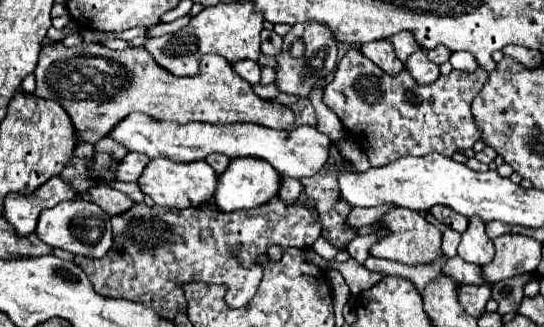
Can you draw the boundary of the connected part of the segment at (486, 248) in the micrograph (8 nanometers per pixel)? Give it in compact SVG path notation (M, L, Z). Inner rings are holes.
M470 219L468 229L462 233L458 253L464 261L476 265L488 265L494 259L494 243L492 239L488 239L484 223L480 219Z

